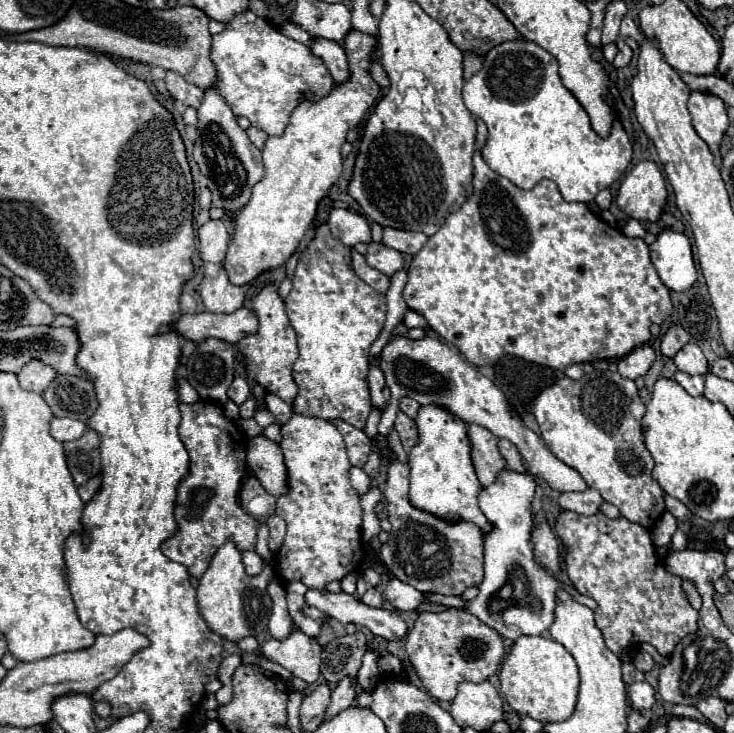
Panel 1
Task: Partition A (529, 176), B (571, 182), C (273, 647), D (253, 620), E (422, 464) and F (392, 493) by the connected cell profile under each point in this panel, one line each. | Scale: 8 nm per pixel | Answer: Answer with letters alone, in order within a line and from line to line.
A B
C
D
E
F

